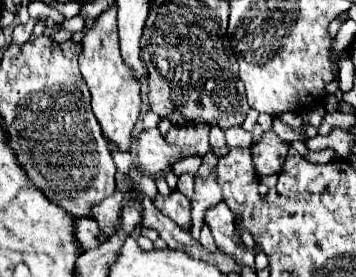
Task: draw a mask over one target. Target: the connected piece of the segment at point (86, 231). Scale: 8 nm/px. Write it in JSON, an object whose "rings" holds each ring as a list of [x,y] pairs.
{"rings":[[[77,217],[75,219],[75,241],[81,247],[81,251],[99,247],[107,237],[103,237],[103,231],[99,229],[97,221],[91,217]]]}

